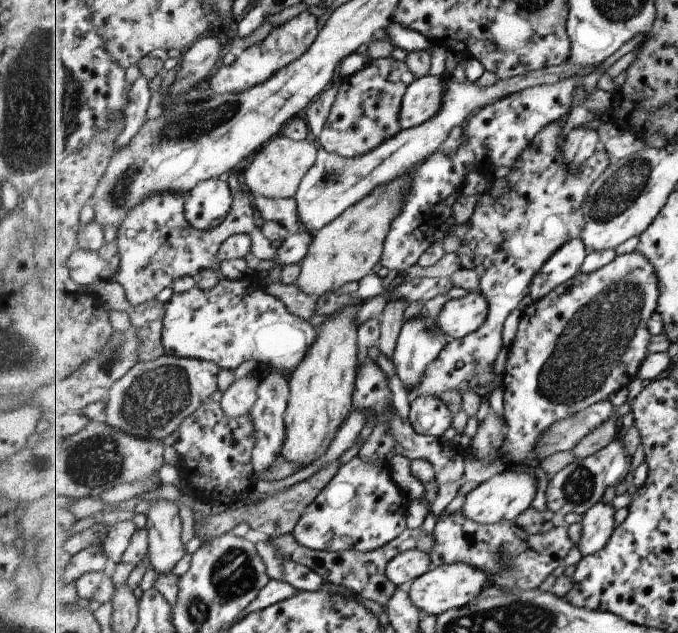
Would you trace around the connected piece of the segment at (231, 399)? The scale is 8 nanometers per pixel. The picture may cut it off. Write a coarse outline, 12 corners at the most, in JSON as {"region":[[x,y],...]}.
{"region":[[248,374],[233,382],[220,404],[231,417],[250,414],[262,379]]}

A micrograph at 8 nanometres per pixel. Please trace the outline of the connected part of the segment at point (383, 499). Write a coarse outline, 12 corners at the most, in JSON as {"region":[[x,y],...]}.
{"region":[[357,454],[299,519],[310,549],[369,552],[408,528],[389,463]]}

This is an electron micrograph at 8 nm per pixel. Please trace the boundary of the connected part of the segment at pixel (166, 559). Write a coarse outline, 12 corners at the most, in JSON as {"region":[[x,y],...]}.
{"region":[[172,501],[145,514],[151,568],[171,574],[185,556]]}

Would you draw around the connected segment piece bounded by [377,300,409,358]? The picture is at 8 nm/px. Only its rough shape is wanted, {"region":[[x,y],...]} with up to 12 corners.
{"region":[[390,300],[382,312],[377,347],[393,358],[405,322],[405,300]]}

